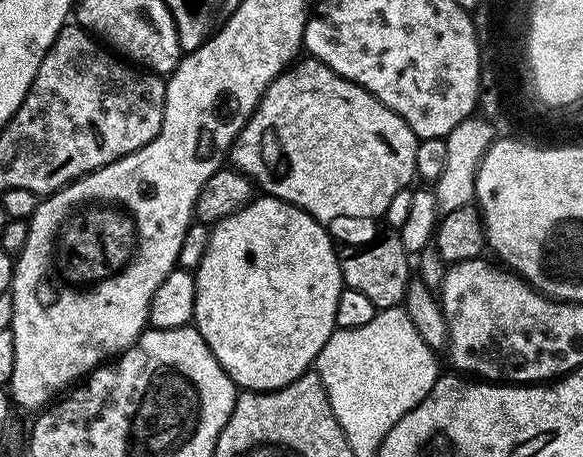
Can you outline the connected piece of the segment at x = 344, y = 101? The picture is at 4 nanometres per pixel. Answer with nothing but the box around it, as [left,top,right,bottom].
[229,56,420,223]

